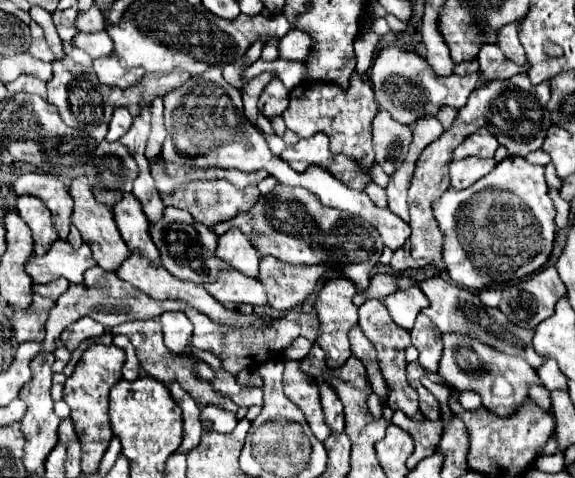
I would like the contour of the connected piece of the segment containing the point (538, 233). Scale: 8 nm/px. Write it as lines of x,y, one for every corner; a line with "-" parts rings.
506,157
486,177
482,177
468,189
456,191
450,187
434,203
432,209
444,233
444,263
448,275
454,283
466,289
482,291
484,287
522,281
524,277
538,271
552,255
556,239
556,223
554,223
556,211
552,199
548,197
544,167
530,165
524,157

